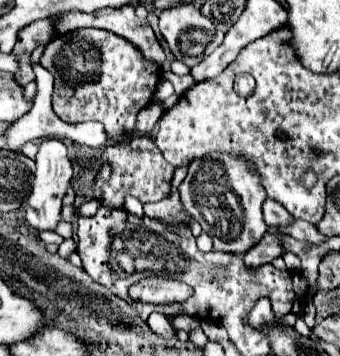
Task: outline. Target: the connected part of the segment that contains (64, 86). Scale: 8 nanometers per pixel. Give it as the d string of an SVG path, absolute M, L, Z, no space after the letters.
M82 29L56 37L46 45L40 65L54 75L52 107L66 123L100 121L110 137L130 135L136 115L156 91L158 67L142 59L142 53L120 35L102 29Z

